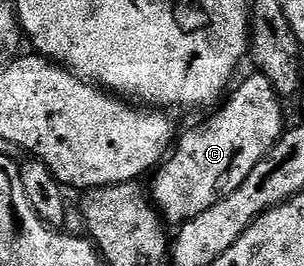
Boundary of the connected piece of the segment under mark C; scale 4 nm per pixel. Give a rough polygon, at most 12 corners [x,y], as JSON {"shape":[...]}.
{"shape":[[252,71],[179,134],[150,196],[179,227],[234,195],[286,132]]}

